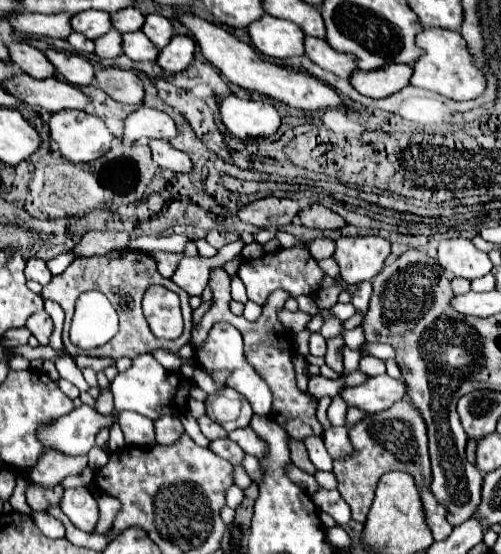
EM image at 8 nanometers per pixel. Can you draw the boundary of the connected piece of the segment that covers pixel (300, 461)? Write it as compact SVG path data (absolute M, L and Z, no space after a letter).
M291 439L289 449L291 449L291 461L293 461L293 465L295 465L295 467L299 467L301 471L309 473L309 475L315 475L315 471L317 471L317 469L315 469L315 465L313 465L313 463L311 463L311 459L309 459L307 449L305 449L303 441L295 441L295 439Z

